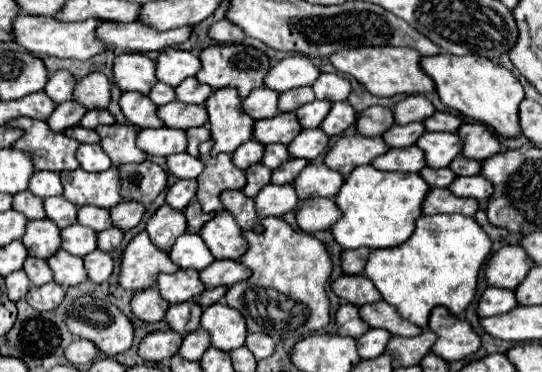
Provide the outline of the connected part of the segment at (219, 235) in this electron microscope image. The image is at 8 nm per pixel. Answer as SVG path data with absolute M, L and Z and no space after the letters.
M226 210L218 212L208 224L204 224L200 236L218 260L240 260L248 250L248 242L242 236L242 228Z

